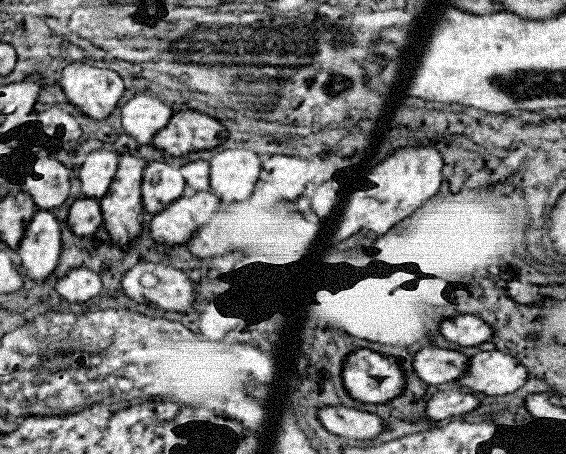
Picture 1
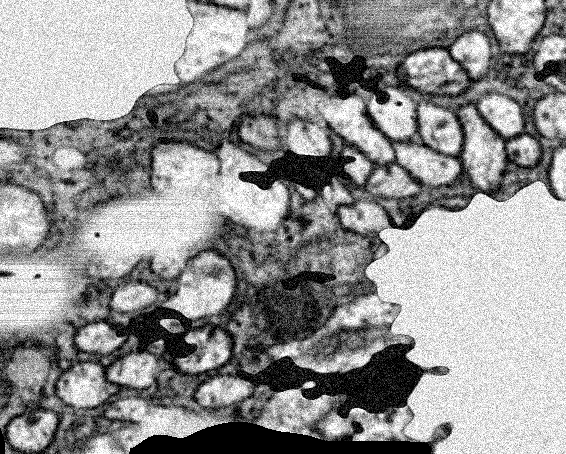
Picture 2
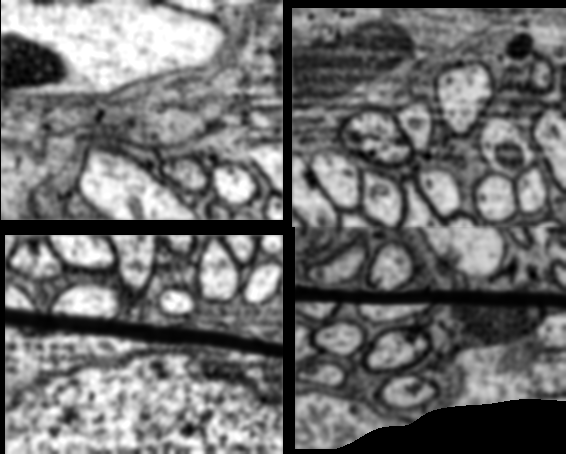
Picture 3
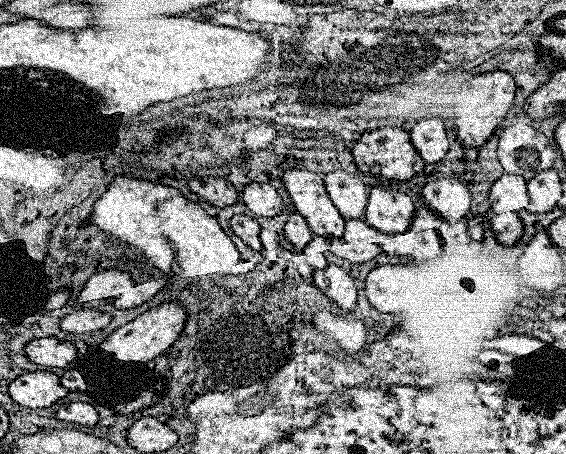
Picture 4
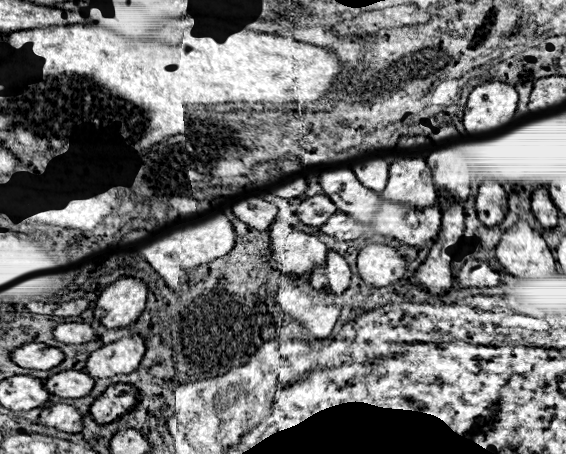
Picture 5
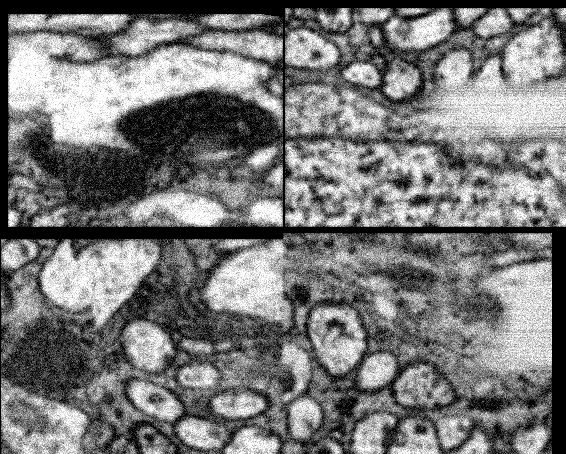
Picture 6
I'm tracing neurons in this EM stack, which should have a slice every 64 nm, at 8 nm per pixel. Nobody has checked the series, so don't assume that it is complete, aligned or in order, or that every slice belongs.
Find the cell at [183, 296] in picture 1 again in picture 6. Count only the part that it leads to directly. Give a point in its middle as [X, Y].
[453, 69]

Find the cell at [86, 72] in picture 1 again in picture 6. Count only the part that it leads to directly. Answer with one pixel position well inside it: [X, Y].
[334, 329]

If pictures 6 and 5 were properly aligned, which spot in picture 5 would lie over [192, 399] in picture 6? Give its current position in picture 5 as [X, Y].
[73, 357]

